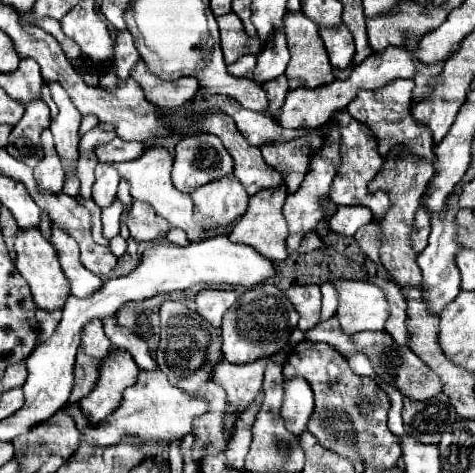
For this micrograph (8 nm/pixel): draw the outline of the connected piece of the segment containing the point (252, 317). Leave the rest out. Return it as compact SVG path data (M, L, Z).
M262 282L252 290L246 290L224 314L222 322L224 360L232 364L246 364L276 354L288 344L288 336L296 324L298 324L298 312L294 310L286 294L276 284Z

